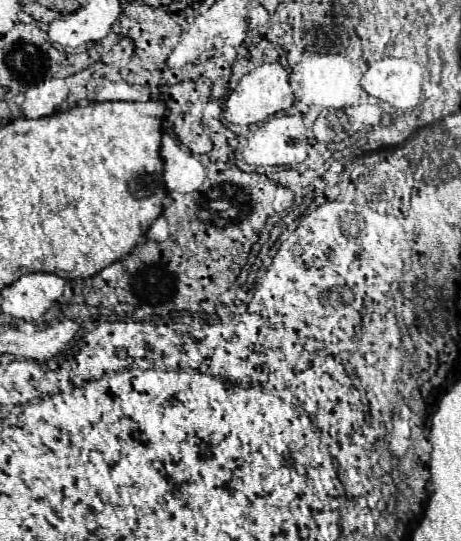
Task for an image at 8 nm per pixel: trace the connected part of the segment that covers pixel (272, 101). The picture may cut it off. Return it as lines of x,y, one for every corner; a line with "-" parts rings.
271,62
271,64
261,64
259,68
251,70
249,74
245,74
237,88
229,94
227,98
227,110
225,110
225,118
227,122
239,124
239,126
251,126
251,124
261,124
267,118
271,118
275,112
287,110
293,104
293,92
287,80
287,72
279,62

